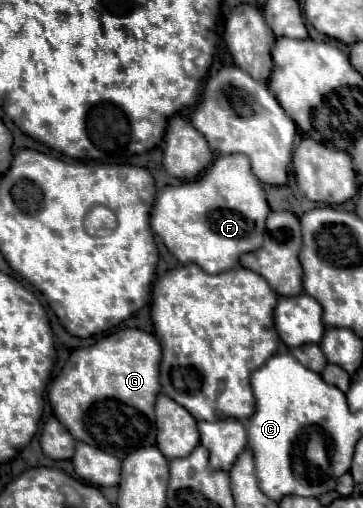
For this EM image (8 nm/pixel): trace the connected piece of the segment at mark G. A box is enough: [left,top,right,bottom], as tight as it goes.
[49,328,161,460]

